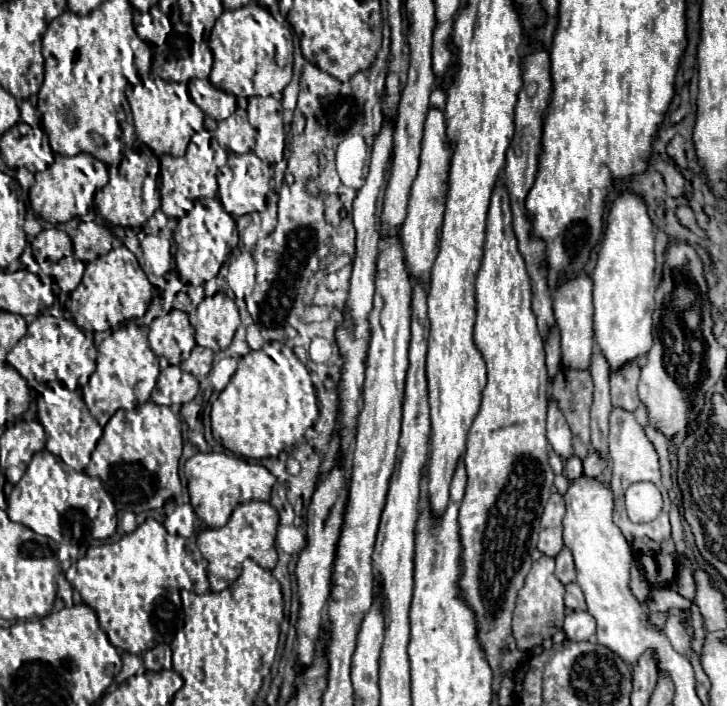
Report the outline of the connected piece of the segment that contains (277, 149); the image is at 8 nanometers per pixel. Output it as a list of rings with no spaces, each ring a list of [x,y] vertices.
[[[253,96],[249,98],[246,111],[250,124],[256,130],[256,156],[268,164],[282,160],[282,104],[272,96]]]

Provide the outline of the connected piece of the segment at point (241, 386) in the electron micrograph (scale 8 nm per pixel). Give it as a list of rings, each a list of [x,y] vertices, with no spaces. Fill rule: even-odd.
[[[268,342],[264,344],[262,350],[252,350],[240,360],[236,374],[230,378],[228,386],[220,392],[218,400],[212,404],[210,416],[212,416],[214,440],[238,456],[260,460],[268,456],[278,456],[280,452],[292,452],[292,448],[304,436],[306,428],[310,428],[318,418],[318,400],[316,400],[310,372],[286,344]]]

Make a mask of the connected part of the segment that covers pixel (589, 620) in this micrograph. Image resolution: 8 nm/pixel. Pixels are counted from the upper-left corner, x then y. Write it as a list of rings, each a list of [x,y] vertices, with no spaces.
[[[570,612],[564,620],[564,632],[572,642],[588,640],[596,632],[596,620],[588,612]]]

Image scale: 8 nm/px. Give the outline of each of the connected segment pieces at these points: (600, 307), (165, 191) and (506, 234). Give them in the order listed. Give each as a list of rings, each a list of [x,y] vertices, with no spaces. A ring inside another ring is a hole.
[[[626,192],[614,202],[608,214],[608,228],[592,274],[594,340],[610,364],[610,372],[644,358],[652,348],[652,310],[656,292],[654,264],[654,230],[646,204],[636,194]]]
[[[203,129],[193,135],[182,158],[172,158],[168,154],[160,156],[160,196],[161,210],[168,216],[168,199],[186,212],[190,211],[200,198],[214,198],[218,192],[217,172],[227,164],[228,151],[224,150],[212,132]]]
[[[496,184],[488,210],[484,260],[476,276],[476,326],[474,342],[482,352],[488,368],[488,382],[482,390],[480,410],[468,432],[466,448],[466,472],[468,484],[464,502],[460,506],[460,536],[462,536],[462,568],[460,588],[466,602],[478,616],[478,638],[486,650],[488,662],[494,672],[494,690],[498,690],[500,678],[506,670],[518,668],[526,654],[520,652],[512,638],[512,612],[516,604],[516,592],[522,588],[524,578],[532,564],[532,550],[538,542],[538,526],[544,504],[550,498],[554,472],[548,464],[548,440],[546,440],[546,406],[548,406],[548,374],[544,364],[544,342],[536,328],[536,316],[532,312],[530,276],[524,266],[524,258],[518,250],[516,234],[512,230],[510,198],[504,184]]]

